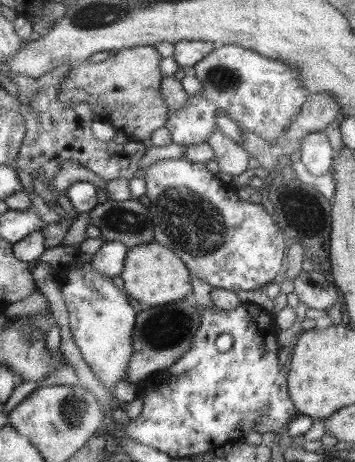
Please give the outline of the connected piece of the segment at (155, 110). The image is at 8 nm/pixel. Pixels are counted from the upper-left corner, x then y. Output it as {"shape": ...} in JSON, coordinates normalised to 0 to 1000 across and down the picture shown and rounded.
{"shape":[[[383,100],[361,106],[341,106],[287,134],[242,130],[217,136],[192,149],[169,180],[163,210],[180,225],[242,221],[259,229],[259,238],[276,255],[299,260],[324,279],[341,279],[372,307],[403,307],[423,301],[423,292],[468,271],[476,236],[456,214],[451,197],[456,156],[451,156],[454,121],[434,100]]]}

